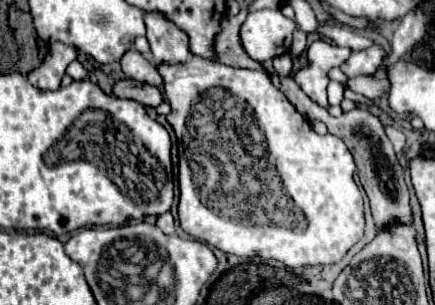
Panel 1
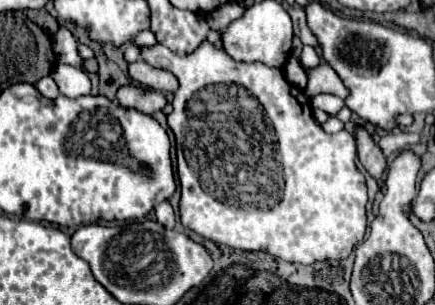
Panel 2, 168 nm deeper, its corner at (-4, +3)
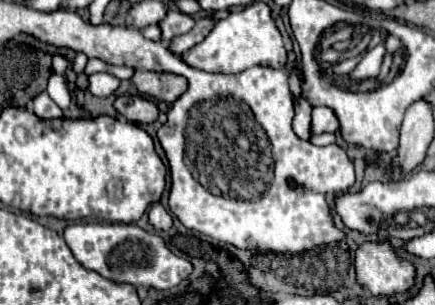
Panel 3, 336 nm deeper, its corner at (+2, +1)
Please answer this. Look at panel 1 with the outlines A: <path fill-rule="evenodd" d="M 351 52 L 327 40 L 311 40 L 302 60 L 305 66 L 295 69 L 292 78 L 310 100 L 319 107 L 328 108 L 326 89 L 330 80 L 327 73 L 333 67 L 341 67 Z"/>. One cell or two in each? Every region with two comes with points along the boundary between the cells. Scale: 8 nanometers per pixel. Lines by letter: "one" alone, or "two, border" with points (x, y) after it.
A: one

